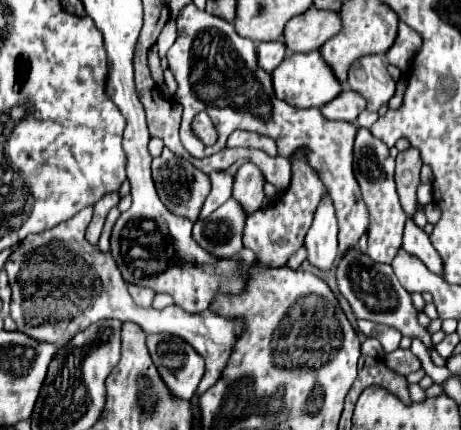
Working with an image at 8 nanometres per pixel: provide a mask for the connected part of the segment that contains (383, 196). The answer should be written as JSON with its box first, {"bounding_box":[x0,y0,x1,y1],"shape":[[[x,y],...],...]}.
{"bounding_box":[354,128,406,264],"shape":[[[358,128],[356,144],[354,144],[354,176],[360,184],[362,200],[368,206],[370,222],[368,222],[368,256],[374,262],[390,264],[402,246],[402,230],[406,222],[406,214],[400,206],[396,184],[394,184],[394,162],[388,160],[388,146],[384,146],[378,138],[370,134],[366,128]]]}

